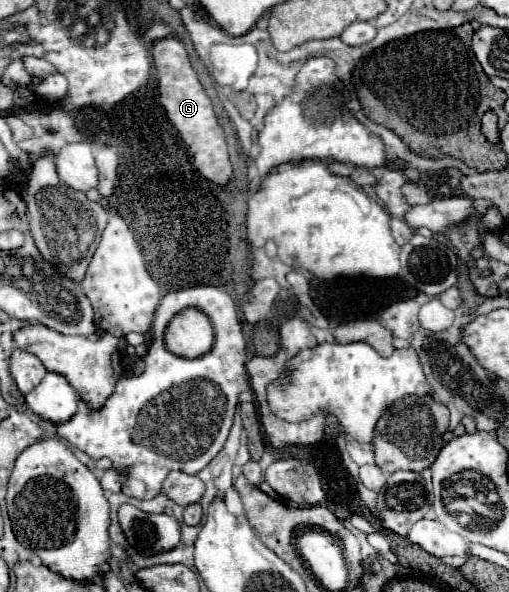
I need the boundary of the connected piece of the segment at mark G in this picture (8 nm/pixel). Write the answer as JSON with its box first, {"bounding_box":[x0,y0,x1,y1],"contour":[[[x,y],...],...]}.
{"bounding_box":[154,38,232,184],"contour":[[[162,38],[154,44],[154,62],[158,68],[158,82],[160,82],[160,102],[166,110],[168,120],[178,130],[180,138],[186,142],[192,162],[198,168],[198,172],[216,182],[216,184],[228,184],[232,176],[232,164],[228,158],[228,146],[224,132],[214,116],[210,98],[206,96],[190,60],[186,54],[186,48],[176,38]]]}

